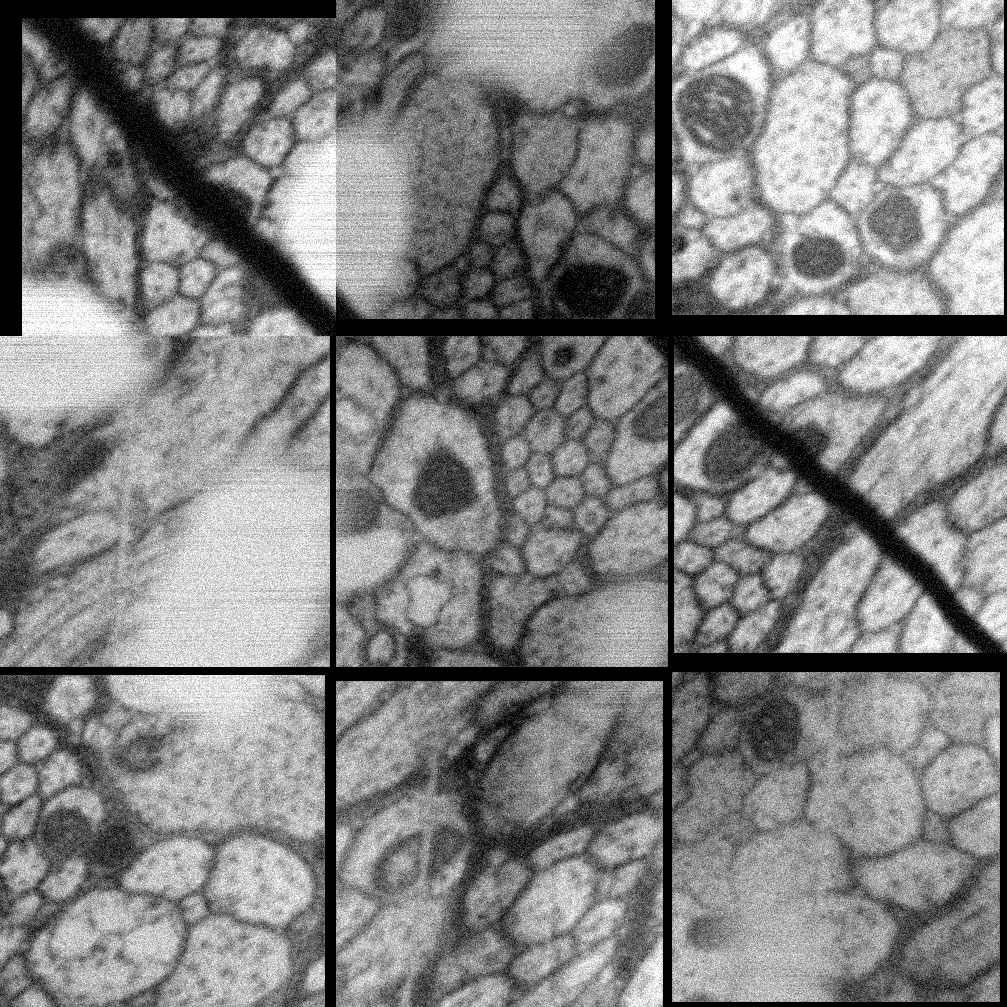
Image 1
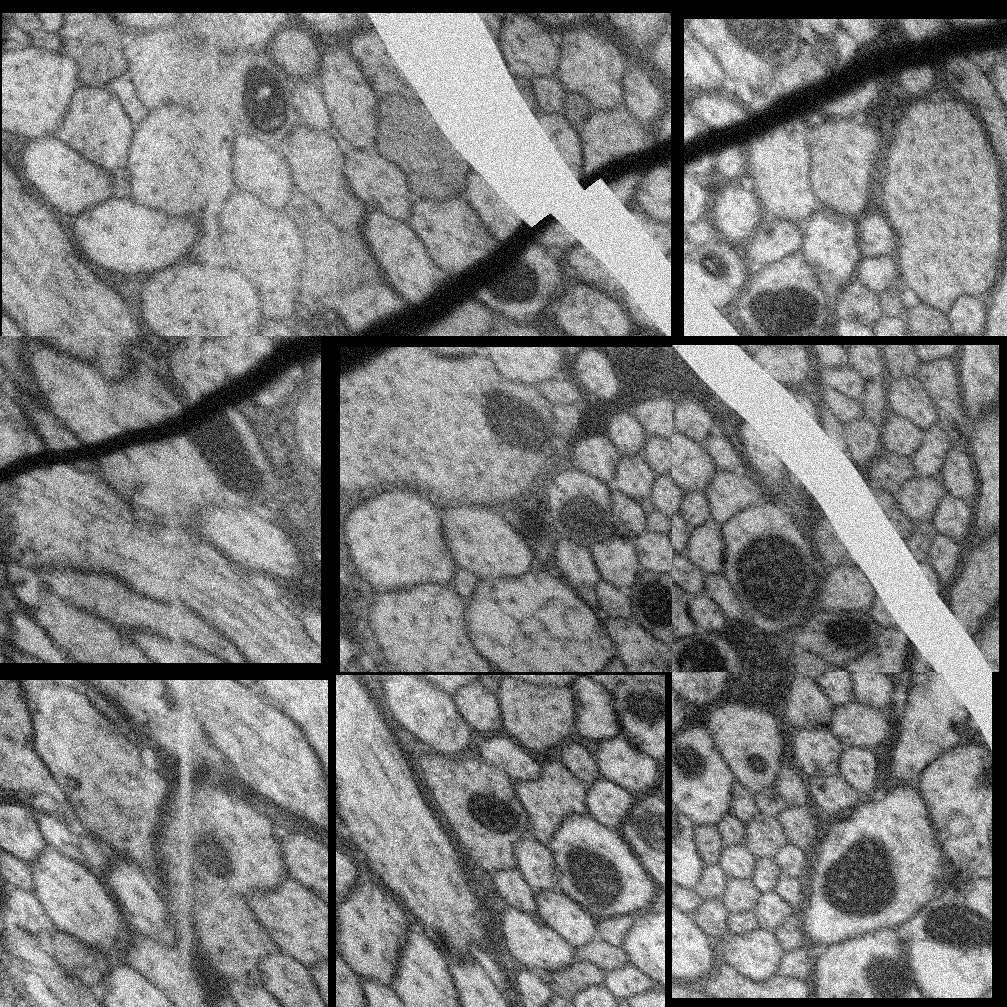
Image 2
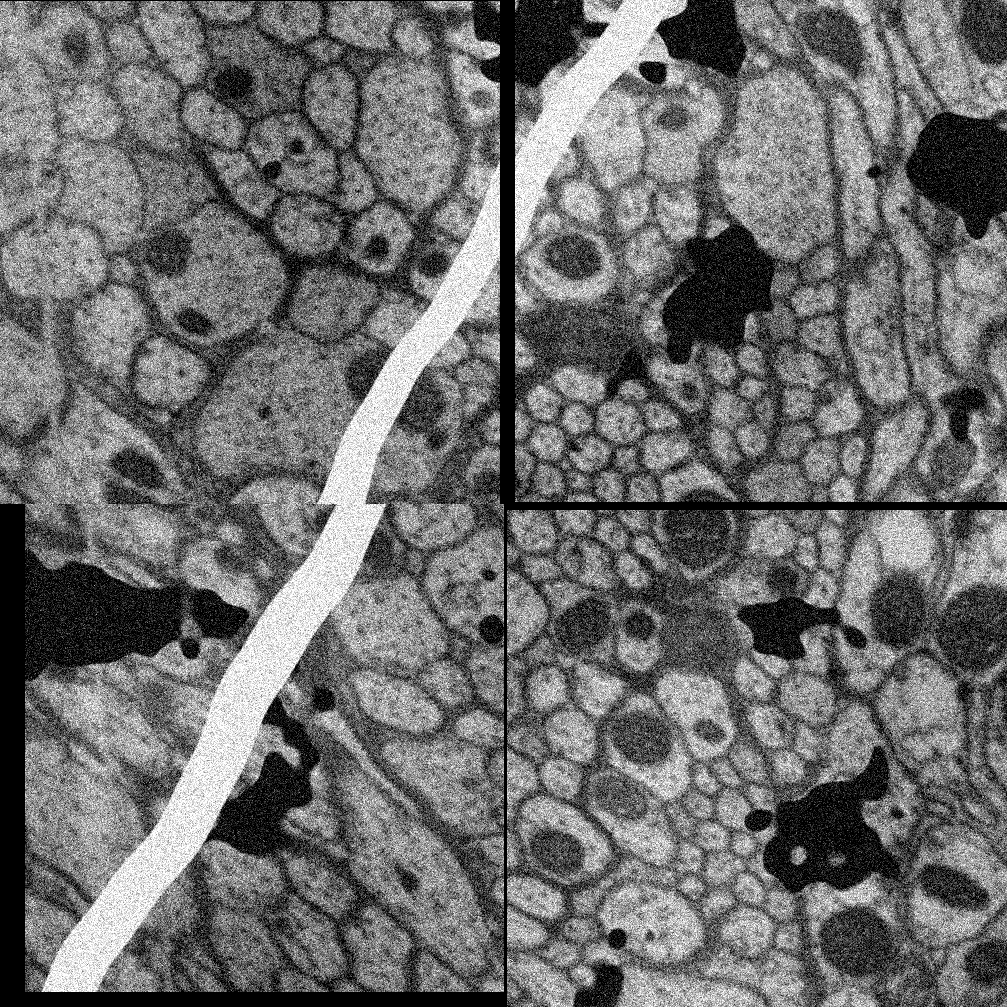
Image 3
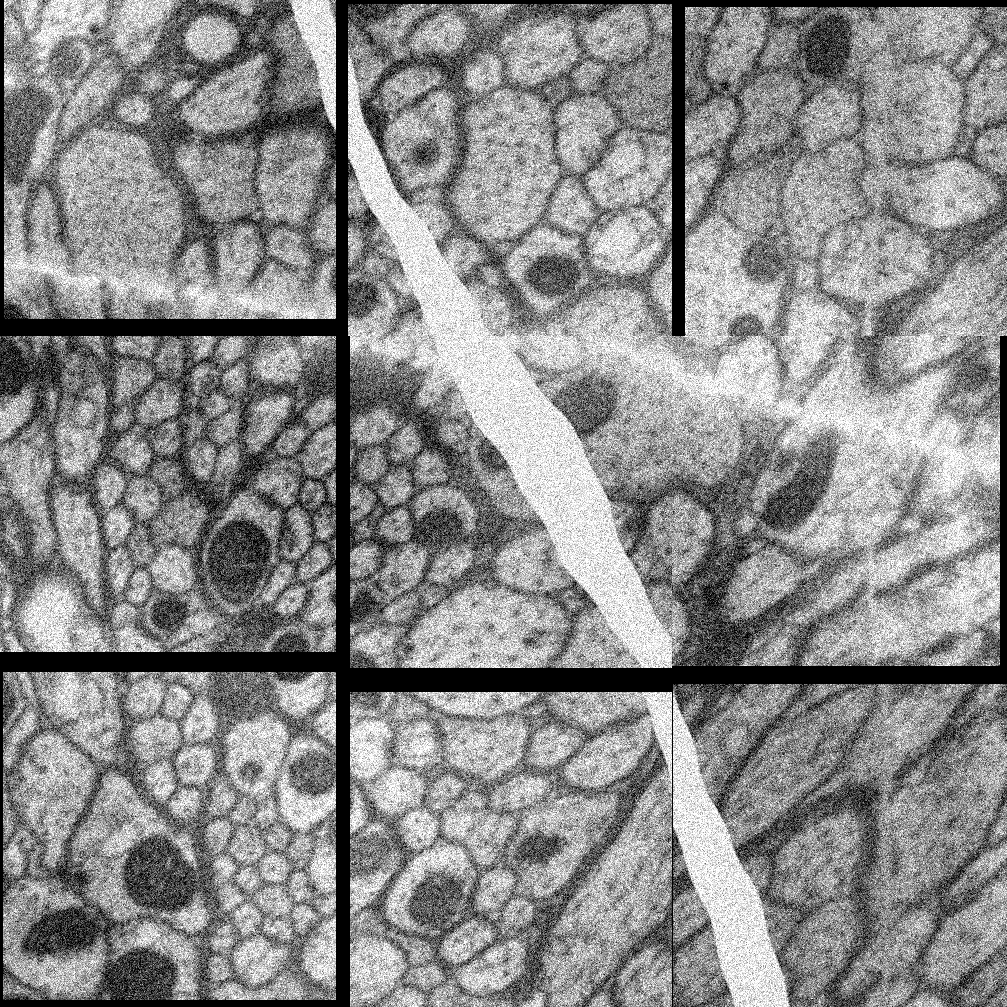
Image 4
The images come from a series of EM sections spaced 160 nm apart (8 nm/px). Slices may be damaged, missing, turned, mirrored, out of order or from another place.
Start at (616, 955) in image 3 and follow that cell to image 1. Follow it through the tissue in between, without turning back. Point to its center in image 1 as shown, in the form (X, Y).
(687, 556)

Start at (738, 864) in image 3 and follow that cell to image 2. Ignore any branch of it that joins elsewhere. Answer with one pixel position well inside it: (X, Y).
(740, 896)

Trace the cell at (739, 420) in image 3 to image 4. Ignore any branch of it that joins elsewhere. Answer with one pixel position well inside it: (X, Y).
(223, 430)

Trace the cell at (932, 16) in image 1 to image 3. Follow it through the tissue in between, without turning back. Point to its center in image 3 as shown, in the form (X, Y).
(290, 18)

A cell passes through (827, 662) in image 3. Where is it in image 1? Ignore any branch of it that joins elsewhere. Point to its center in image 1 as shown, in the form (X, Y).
(159, 282)

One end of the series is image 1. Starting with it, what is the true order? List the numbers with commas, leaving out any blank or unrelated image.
1, 2, 4, 3

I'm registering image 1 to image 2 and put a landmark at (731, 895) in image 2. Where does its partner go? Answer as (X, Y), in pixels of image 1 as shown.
(568, 492)

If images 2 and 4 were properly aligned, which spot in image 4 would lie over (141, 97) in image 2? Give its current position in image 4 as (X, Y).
(964, 58)

